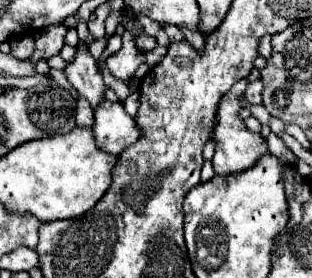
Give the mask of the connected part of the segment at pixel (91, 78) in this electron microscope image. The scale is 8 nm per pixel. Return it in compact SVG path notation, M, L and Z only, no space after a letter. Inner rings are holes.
M81 42L77 46L77 58L71 64L67 64L65 76L73 84L73 88L79 92L79 96L89 100L93 110L97 104L101 104L101 100L105 100L107 86L97 70L97 62L89 54L87 44Z

